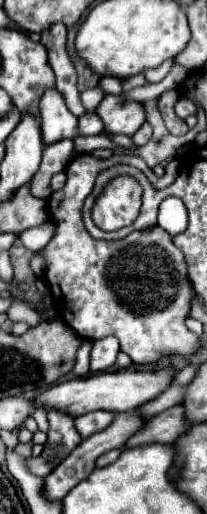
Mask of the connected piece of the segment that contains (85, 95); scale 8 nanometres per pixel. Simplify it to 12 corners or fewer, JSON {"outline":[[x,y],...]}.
{"outline":[[93,87],[81,93],[83,105],[95,111],[105,97],[101,87]]}

